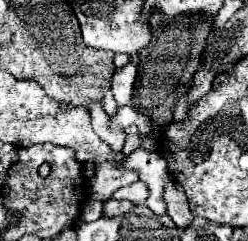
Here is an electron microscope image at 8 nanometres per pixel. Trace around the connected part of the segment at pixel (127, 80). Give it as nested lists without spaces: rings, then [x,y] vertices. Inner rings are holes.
[[[128,64],[126,68],[120,68],[114,72],[112,76],[112,92],[114,92],[114,98],[120,106],[126,106],[130,104],[132,96],[134,96],[134,82],[136,82],[136,66],[134,64]]]

